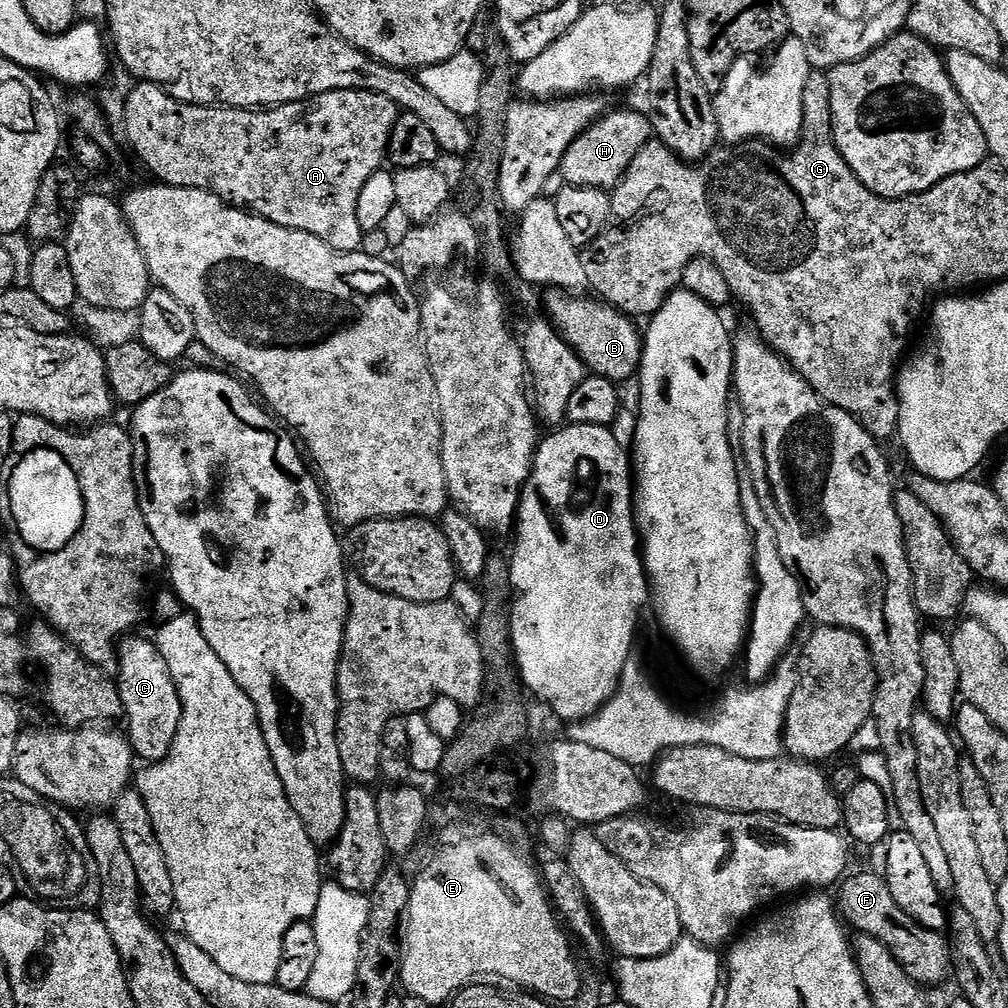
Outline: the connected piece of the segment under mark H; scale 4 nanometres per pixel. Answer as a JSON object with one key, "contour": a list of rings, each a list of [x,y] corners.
{"contour":[[[612,112],[601,115],[595,124],[586,131],[566,150],[560,163],[560,171],[564,183],[578,188],[615,189],[624,179],[630,162],[634,162],[643,148],[653,139],[652,122],[647,115],[640,112]]]}

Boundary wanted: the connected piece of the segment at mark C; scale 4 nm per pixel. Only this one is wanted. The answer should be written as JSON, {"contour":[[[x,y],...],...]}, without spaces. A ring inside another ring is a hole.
{"contour":[[[129,634],[121,639],[118,645],[120,674],[118,683],[120,697],[124,707],[123,719],[128,720],[126,735],[133,753],[144,762],[164,760],[174,742],[178,722],[182,716],[182,702],[166,666],[166,658],[156,649],[151,639],[143,640],[140,634]]]}

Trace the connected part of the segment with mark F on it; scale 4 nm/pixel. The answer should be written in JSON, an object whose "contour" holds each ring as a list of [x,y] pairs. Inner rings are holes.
{"contour":[[[854,872],[845,875],[834,892],[834,903],[843,923],[849,929],[856,928],[852,930],[861,936],[878,938],[878,942],[882,942],[882,946],[886,946],[886,950],[894,954],[898,966],[902,966],[902,970],[916,984],[927,986],[949,979],[952,956],[945,937],[939,932],[923,928],[918,922],[914,922],[914,918],[907,916],[902,906],[894,902],[894,894],[890,894],[890,886],[884,881],[883,875]]]}

